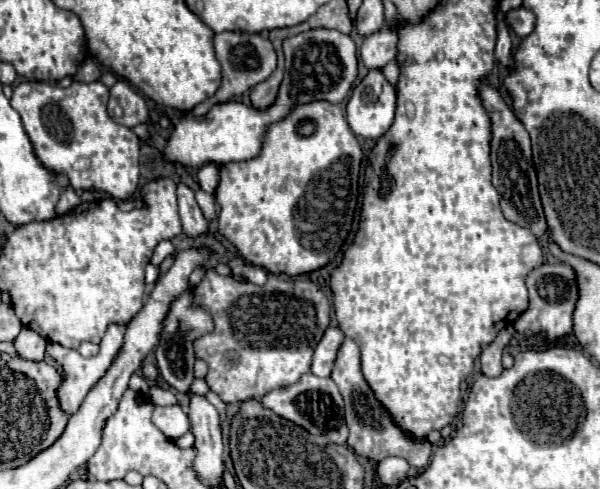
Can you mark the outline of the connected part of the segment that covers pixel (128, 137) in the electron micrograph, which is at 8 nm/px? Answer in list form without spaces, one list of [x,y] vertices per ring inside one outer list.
[[[22,82],[20,84],[20,118],[24,122],[24,128],[34,144],[34,150],[42,164],[54,172],[64,172],[70,178],[70,186],[62,193],[56,208],[57,215],[61,216],[80,204],[80,198],[74,190],[100,190],[108,192],[116,200],[128,200],[134,198],[134,192],[138,190],[138,156],[140,156],[140,140],[138,136],[120,124],[116,124],[106,114],[106,102],[108,102],[108,88],[102,82],[72,82],[68,88],[62,88],[58,84],[50,82]]]

